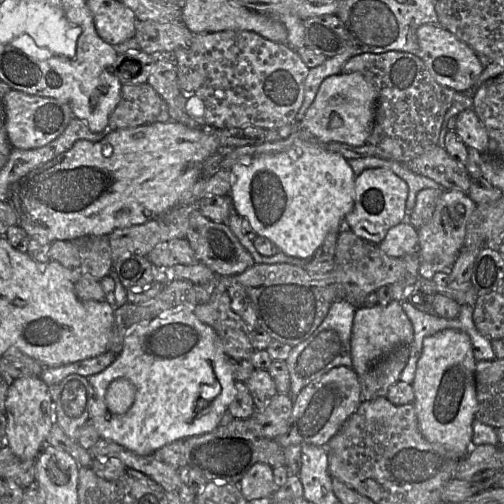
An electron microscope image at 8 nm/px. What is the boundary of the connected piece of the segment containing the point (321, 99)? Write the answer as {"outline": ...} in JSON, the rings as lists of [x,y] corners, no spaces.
{"outline":[[[361,73],[332,75],[322,81],[314,101],[297,123],[321,142],[362,146],[367,143],[373,129],[376,100],[374,85]]]}

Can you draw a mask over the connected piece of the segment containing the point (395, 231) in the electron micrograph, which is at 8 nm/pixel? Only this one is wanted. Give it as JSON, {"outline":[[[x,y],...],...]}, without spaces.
{"outline":[[[408,221],[392,227],[387,232],[378,247],[387,256],[392,258],[403,258],[407,254],[419,253],[419,240],[417,229]]]}

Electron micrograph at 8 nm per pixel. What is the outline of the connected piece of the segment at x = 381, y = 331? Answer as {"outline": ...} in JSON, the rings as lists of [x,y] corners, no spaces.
{"outline":[[[392,300],[387,305],[359,307],[355,311],[351,333],[352,369],[361,376],[385,355],[399,346],[409,346],[412,340],[413,327],[401,307],[401,302]]]}

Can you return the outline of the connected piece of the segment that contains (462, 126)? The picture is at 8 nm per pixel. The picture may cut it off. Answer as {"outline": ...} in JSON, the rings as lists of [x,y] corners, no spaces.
{"outline":[[[472,109],[460,112],[456,117],[455,133],[468,147],[488,153],[488,134]]]}

